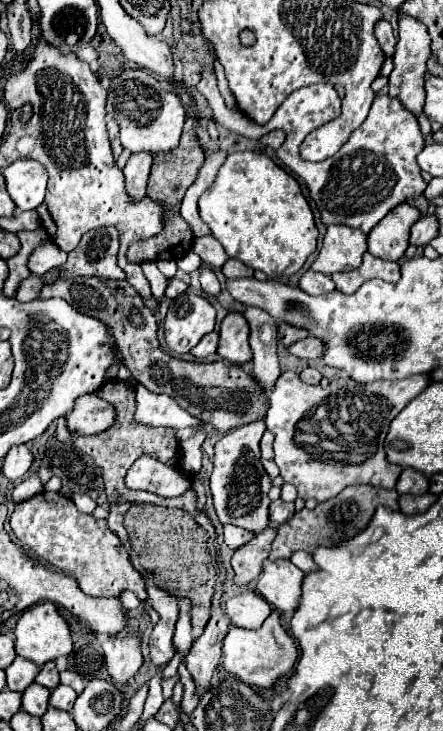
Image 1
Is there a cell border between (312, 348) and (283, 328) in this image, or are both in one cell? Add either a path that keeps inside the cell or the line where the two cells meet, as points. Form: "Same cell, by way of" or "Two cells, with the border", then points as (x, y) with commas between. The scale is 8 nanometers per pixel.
Two cells, with the border (287, 348), (290, 345), (292, 345), (292, 343), (296, 343), (296, 341), (300, 341), (300, 339), (305, 339), (309, 336)

